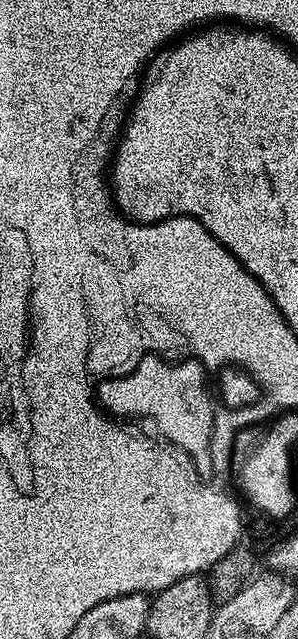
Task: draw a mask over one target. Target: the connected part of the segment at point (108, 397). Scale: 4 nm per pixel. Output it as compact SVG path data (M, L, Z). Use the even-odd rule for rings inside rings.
M149 355L143 357L130 371L121 377L111 377L108 381L101 381L96 386L94 393L102 402L103 408L110 411L111 416L116 419L140 419L136 417L152 417L156 425L160 425L159 436L169 445L177 445L192 460L192 465L202 478L211 478L214 473L214 450L212 447L212 432L214 431L214 419L216 409L212 405L212 397L208 389L200 385L200 369L202 365L196 359L169 359L164 355Z

